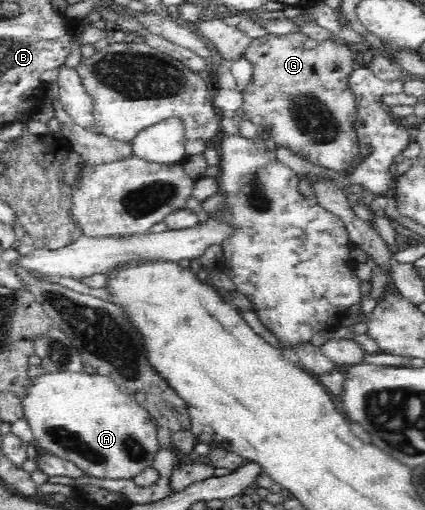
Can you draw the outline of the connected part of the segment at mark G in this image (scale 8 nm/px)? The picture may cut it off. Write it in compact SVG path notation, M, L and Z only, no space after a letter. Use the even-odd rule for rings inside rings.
M299 31L290 35L266 34L257 37L249 42L244 56L253 64L251 81L241 92L243 103L240 108L245 116L263 117L261 125L270 133L269 139L279 147L285 147L289 152L292 151L295 155L325 169L339 173L352 170L355 167L353 163L356 160L360 161L354 130L356 100L355 95L349 90L348 83L355 61L354 47L333 37L317 41Z

